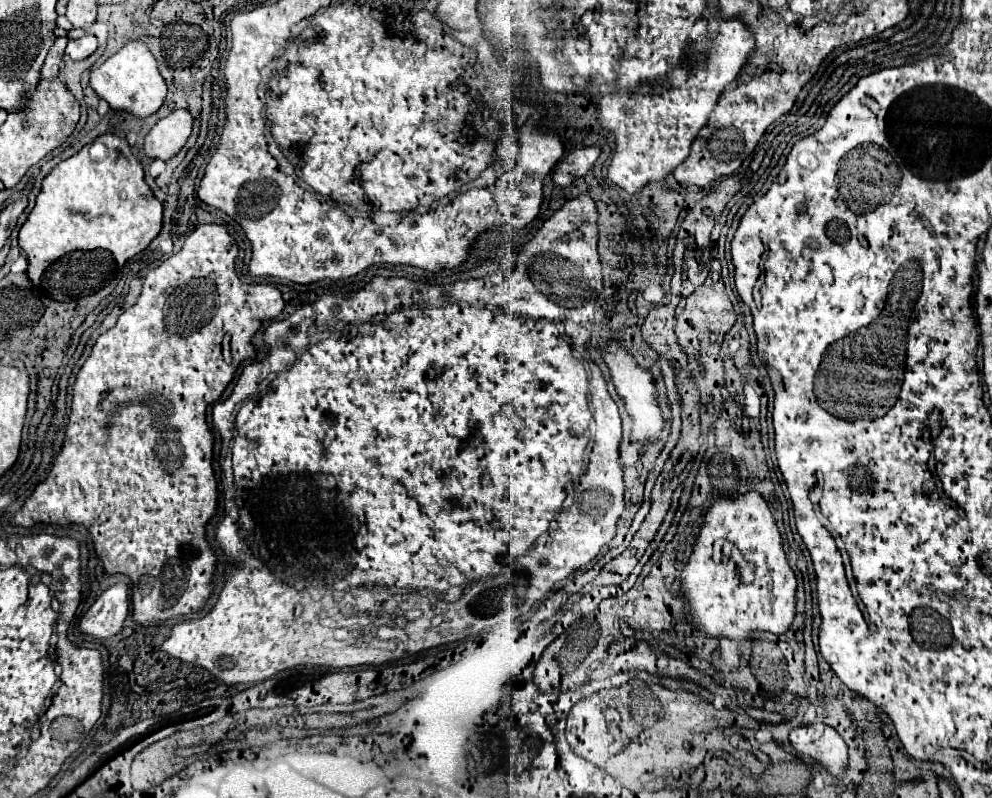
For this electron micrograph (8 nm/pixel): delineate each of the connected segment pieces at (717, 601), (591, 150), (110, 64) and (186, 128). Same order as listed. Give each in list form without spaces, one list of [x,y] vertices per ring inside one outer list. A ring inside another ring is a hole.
[[[749,491],[743,495],[723,495],[715,499],[715,505],[707,511],[703,525],[699,527],[699,533],[695,535],[693,553],[683,567],[681,573],[681,599],[685,601],[683,619],[687,625],[691,625],[695,631],[705,633],[711,639],[729,639],[737,645],[753,639],[755,633],[773,633],[773,635],[785,635],[795,619],[795,593],[797,593],[797,577],[787,561],[781,533],[777,529],[777,523],[769,511],[767,501],[757,491]],[[719,537],[727,539],[727,545],[741,549],[741,553],[755,563],[755,581],[745,583],[741,579],[739,567],[735,565],[731,557],[731,549],[725,549],[725,541],[719,541]]]
[[[583,147],[583,149],[571,151],[567,157],[563,157],[557,163],[557,167],[551,175],[553,185],[569,187],[573,181],[583,177],[593,167],[597,157],[599,157],[599,147]]]
[[[139,39],[127,41],[123,49],[119,49],[105,63],[95,67],[91,71],[91,87],[101,99],[109,103],[111,109],[123,109],[137,117],[147,117],[155,113],[163,105],[163,99],[167,95],[167,85],[157,69],[155,57]]]
[[[187,109],[171,111],[167,117],[159,119],[155,127],[145,137],[145,153],[149,157],[171,159],[187,143],[193,131],[193,115]]]

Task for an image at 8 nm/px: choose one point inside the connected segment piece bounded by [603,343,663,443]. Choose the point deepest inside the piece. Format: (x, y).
(634, 384)

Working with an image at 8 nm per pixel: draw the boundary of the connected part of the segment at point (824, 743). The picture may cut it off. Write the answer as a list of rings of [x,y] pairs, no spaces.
[[[825,723],[797,727],[791,731],[791,745],[799,755],[807,755],[825,767],[833,779],[845,777],[849,761],[847,745],[833,727]]]

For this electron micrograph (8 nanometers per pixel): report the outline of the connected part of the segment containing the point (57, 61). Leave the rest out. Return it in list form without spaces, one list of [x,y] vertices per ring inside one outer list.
[[[57,37],[57,39],[55,39],[55,43],[53,43],[53,47],[49,49],[47,59],[45,59],[43,67],[41,67],[41,79],[53,79],[53,77],[57,77],[67,41],[69,41],[67,37]]]

